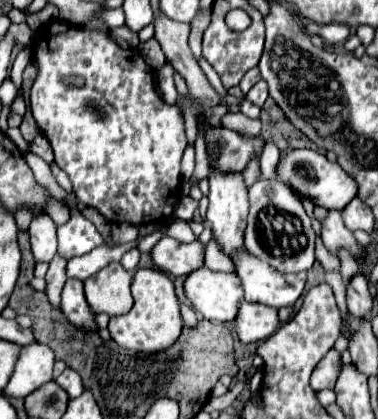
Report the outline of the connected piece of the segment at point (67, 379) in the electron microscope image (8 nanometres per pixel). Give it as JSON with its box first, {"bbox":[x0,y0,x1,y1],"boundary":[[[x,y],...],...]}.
{"bbox":[55,368,83,398],"boundary":[[[65,368],[63,374],[59,378],[55,378],[55,382],[69,394],[69,398],[79,398],[83,394],[83,384],[79,374],[75,374],[75,370]]]}

